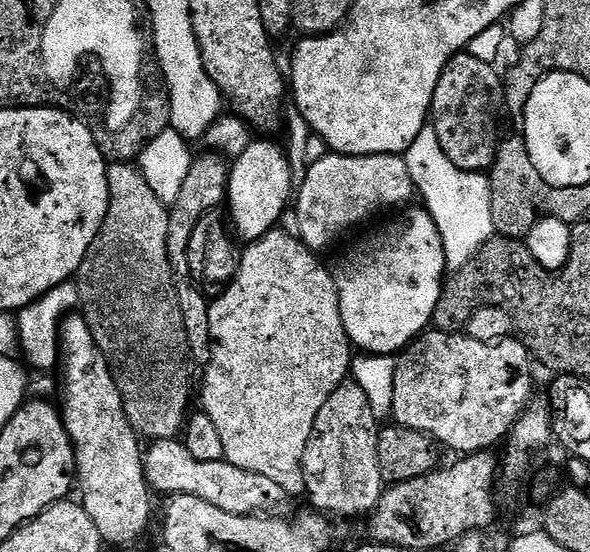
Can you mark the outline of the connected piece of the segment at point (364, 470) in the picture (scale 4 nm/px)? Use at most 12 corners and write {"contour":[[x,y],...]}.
{"contour":[[346,380],[319,411],[309,466],[345,478],[345,520],[372,514],[383,493],[379,421]]}

